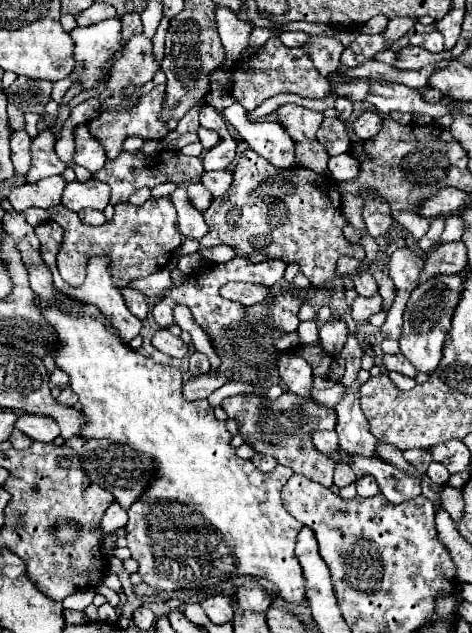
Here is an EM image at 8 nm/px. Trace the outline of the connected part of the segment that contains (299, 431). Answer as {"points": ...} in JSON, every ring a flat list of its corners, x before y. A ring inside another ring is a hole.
{"points":[[284,392,278,400,260,398,254,394,232,396,232,398,224,398,222,408,226,410,228,418,234,418,238,422,238,432,242,434,244,442,248,442,258,454,274,456,278,464,292,468,296,474,320,482,326,488,332,486,332,472,336,464,332,460,326,460,326,456,314,450,312,444,314,430,334,430,336,412,332,408,316,404,314,400,302,400,300,396,290,392],[302,462,306,462,304,470,302,470],[308,462,312,462,310,468]]}

